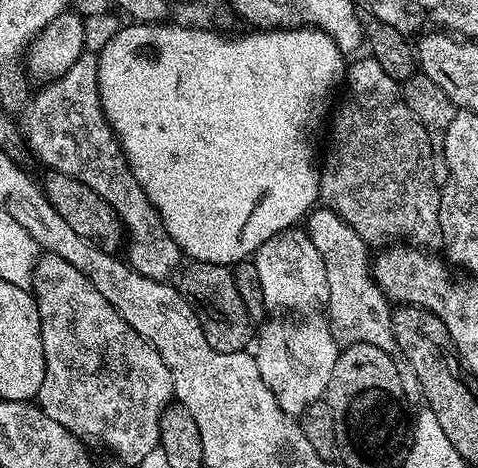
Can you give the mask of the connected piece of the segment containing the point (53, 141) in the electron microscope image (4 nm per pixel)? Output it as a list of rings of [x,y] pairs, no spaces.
[[[84,52],[64,75],[40,85],[38,87],[40,90],[36,94],[34,91],[29,102],[29,109],[26,111],[28,114],[25,142],[27,146],[31,145],[32,152],[47,165],[48,171],[56,170],[65,176],[73,176],[73,180],[81,180],[81,184],[93,188],[93,192],[97,192],[97,196],[101,196],[101,200],[105,200],[115,209],[116,216],[123,221],[125,227],[126,261],[141,276],[161,282],[170,279],[170,274],[174,275],[180,269],[181,251],[173,240],[173,236],[169,236],[157,208],[153,208],[149,196],[145,196],[141,184],[137,184],[137,176],[133,176],[133,172],[129,168],[127,157],[123,154],[123,147],[120,146],[119,138],[111,127],[111,121],[108,120],[101,108],[101,96],[97,84],[98,67],[98,57],[94,53]]]

